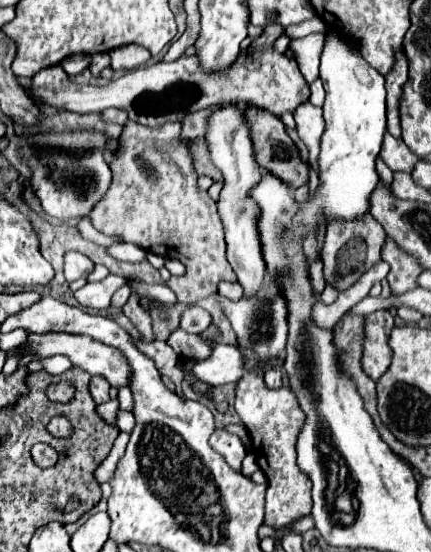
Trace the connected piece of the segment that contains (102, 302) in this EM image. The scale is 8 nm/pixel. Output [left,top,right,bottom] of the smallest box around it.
[75,275,125,309]

